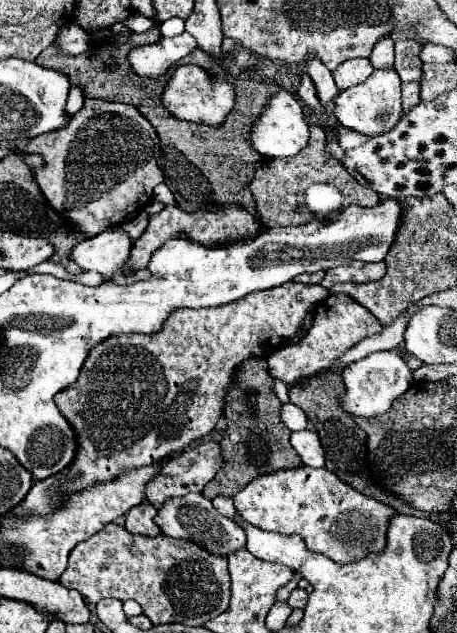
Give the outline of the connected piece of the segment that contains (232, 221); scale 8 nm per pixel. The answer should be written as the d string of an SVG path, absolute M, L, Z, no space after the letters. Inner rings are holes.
M168 206L162 212L148 216L150 224L142 238L138 238L132 246L132 268L144 268L148 266L148 260L152 252L168 238L188 238L200 244L222 244L226 240L240 240L248 236L256 236L260 232L260 224L256 224L254 216L244 212L244 208L220 208L214 212L182 212L178 206Z

